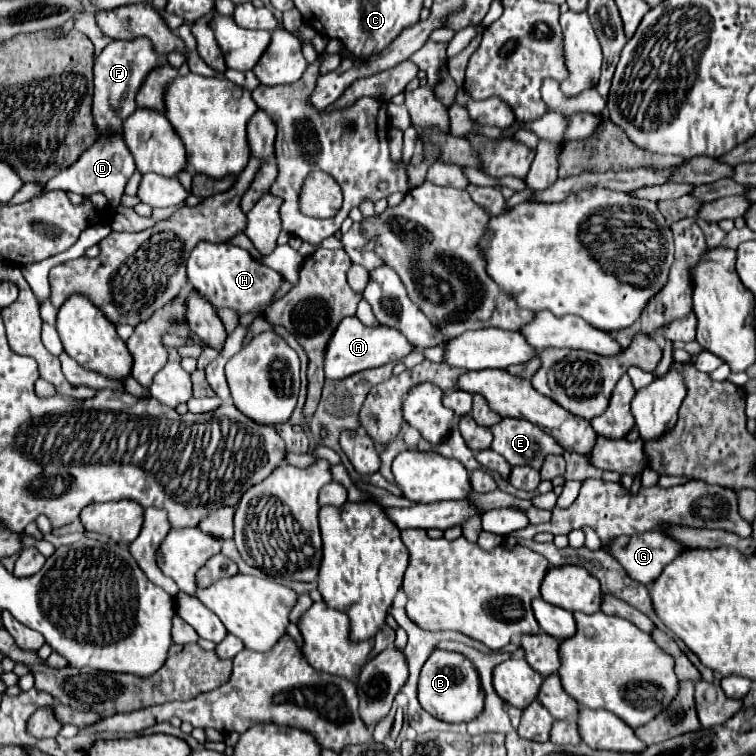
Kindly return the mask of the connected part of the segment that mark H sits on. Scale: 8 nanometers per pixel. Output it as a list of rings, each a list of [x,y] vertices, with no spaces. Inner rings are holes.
[[[198,241],[186,261],[188,283],[194,291],[204,297],[214,309],[236,309],[238,315],[256,313],[264,315],[266,307],[274,303],[276,293],[282,285],[282,275],[274,269],[258,263],[246,249],[232,243],[210,243]]]

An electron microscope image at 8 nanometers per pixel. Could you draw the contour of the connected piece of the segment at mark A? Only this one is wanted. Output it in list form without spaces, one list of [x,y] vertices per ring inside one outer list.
[[[344,317],[338,325],[338,329],[332,333],[328,345],[326,345],[326,357],[324,357],[324,375],[328,379],[346,379],[358,371],[382,367],[386,363],[400,361],[404,355],[414,351],[414,347],[406,341],[402,333],[396,329],[390,329],[386,325],[378,327],[364,327],[358,317]]]

